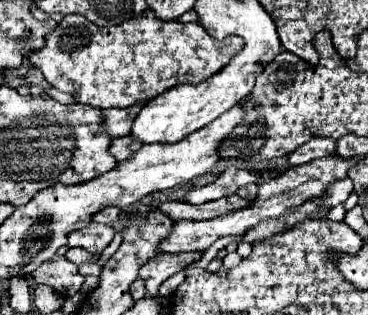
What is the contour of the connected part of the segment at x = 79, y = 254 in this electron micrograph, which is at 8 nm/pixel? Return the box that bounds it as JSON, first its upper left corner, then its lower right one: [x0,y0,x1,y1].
[65,248,99,266]

